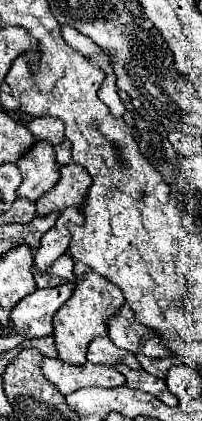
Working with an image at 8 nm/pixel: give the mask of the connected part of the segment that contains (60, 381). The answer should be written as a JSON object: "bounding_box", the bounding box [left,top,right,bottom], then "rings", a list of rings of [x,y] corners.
{"bounding_box":[42,359,124,395],"rings":[[[44,359],[42,363],[44,377],[62,393],[70,395],[82,387],[120,387],[124,385],[124,377],[114,367],[102,365],[68,365],[60,359]]]}

